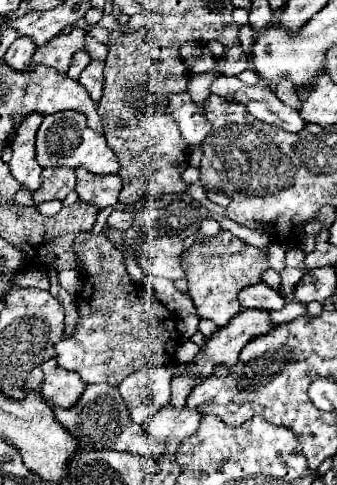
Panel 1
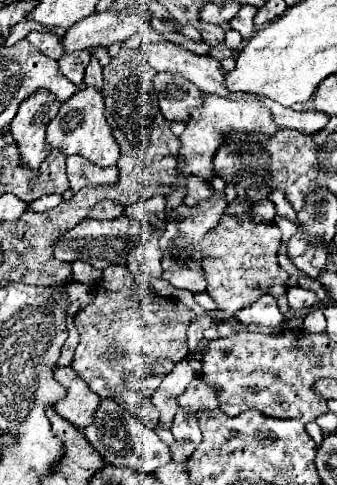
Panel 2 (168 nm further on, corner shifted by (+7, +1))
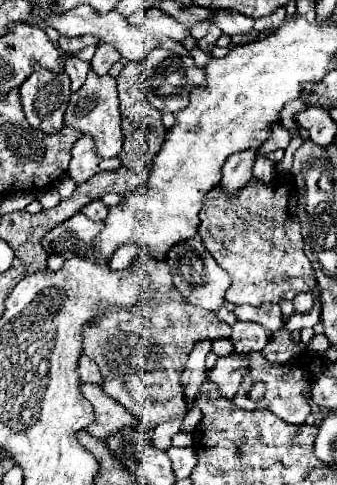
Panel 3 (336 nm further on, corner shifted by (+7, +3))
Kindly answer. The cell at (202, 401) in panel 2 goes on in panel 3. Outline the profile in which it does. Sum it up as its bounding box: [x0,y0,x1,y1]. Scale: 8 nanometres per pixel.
[208,355,248,399]

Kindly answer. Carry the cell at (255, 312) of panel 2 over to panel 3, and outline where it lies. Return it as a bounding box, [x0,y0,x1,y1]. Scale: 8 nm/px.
[236,303,284,331]

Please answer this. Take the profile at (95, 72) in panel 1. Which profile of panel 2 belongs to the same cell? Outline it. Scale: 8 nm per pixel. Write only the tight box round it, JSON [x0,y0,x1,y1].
[84,57,102,89]

